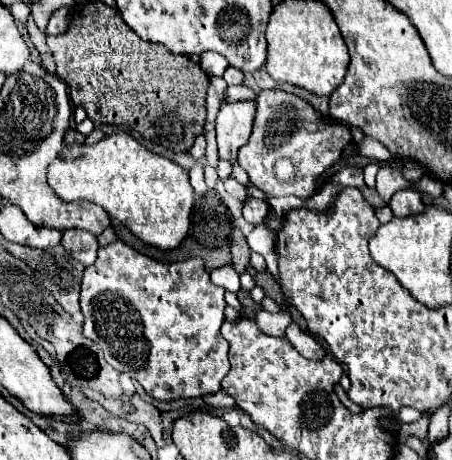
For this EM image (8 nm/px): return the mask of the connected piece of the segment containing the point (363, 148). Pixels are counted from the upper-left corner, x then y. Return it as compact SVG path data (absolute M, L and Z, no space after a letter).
M368 136L358 144L358 150L360 150L362 156L378 160L378 162L386 162L390 158L390 150L386 146L382 146L382 142L368 138Z

